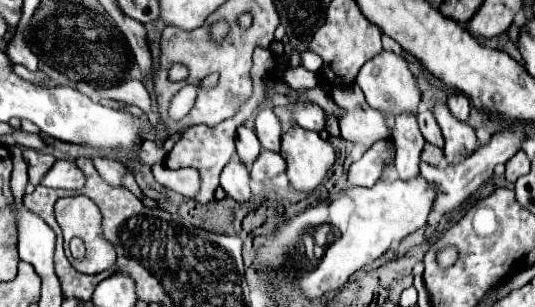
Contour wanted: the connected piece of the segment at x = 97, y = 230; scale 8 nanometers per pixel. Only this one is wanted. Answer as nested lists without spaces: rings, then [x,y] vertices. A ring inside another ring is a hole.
[[[70,196],[70,198],[60,198],[56,202],[56,220],[62,228],[62,234],[64,234],[64,248],[66,248],[66,256],[70,256],[70,250],[68,250],[68,242],[70,238],[78,236],[84,240],[86,244],[86,256],[82,260],[76,260],[70,256],[70,262],[72,266],[78,270],[78,272],[84,272],[84,274],[98,274],[110,266],[114,266],[116,262],[116,250],[114,246],[104,238],[102,234],[102,214],[98,210],[98,206],[86,198],[86,196]]]

